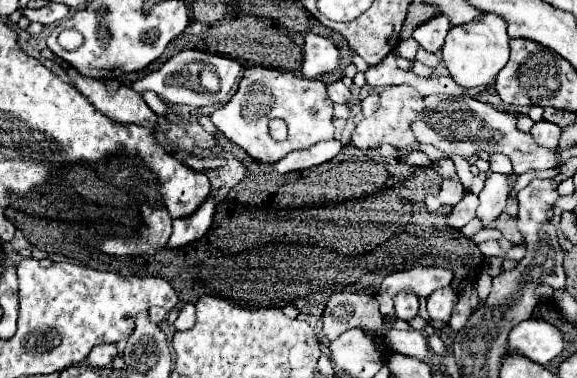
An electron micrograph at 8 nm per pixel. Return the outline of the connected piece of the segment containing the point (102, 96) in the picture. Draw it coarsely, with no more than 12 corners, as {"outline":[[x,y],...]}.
{"outline":[[67,71],[75,87],[109,119],[157,127],[157,115],[129,87]]}

